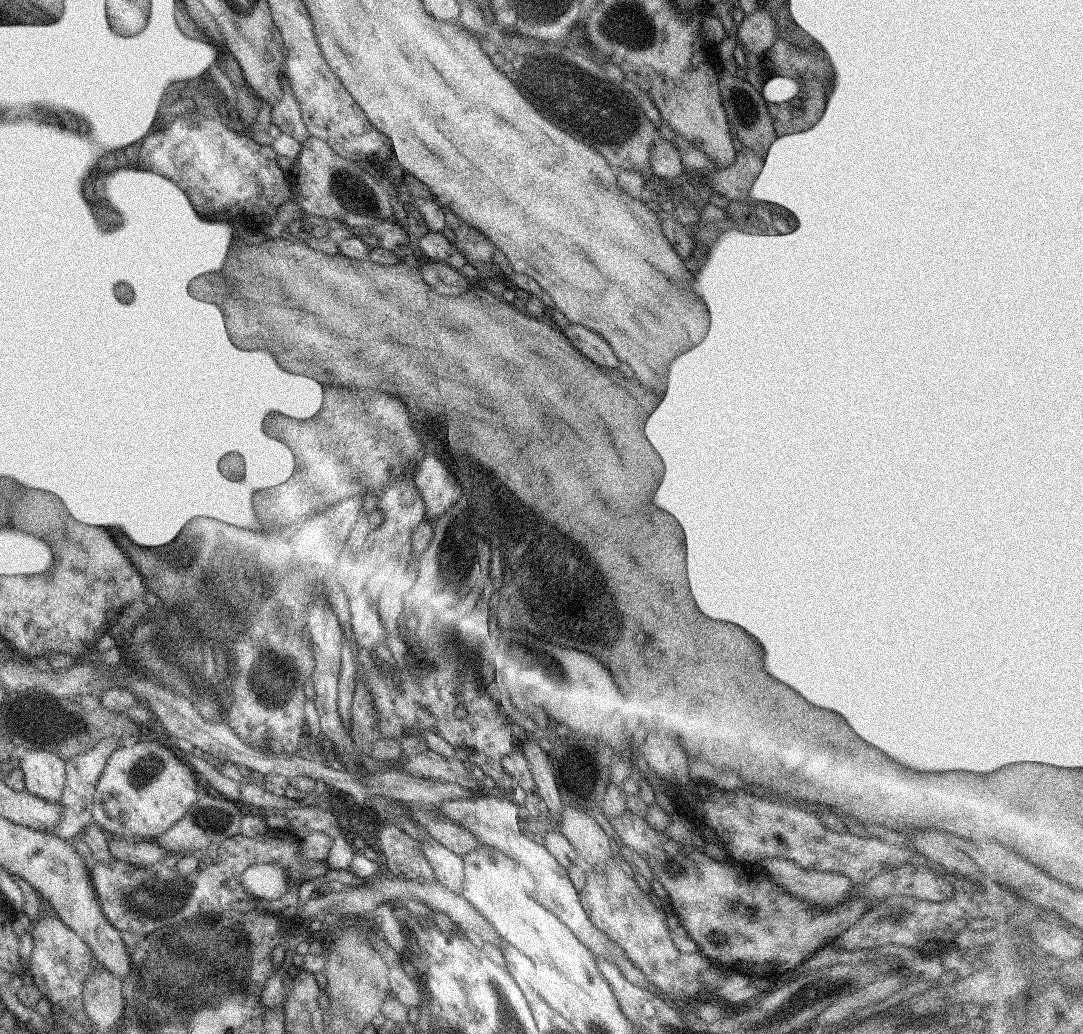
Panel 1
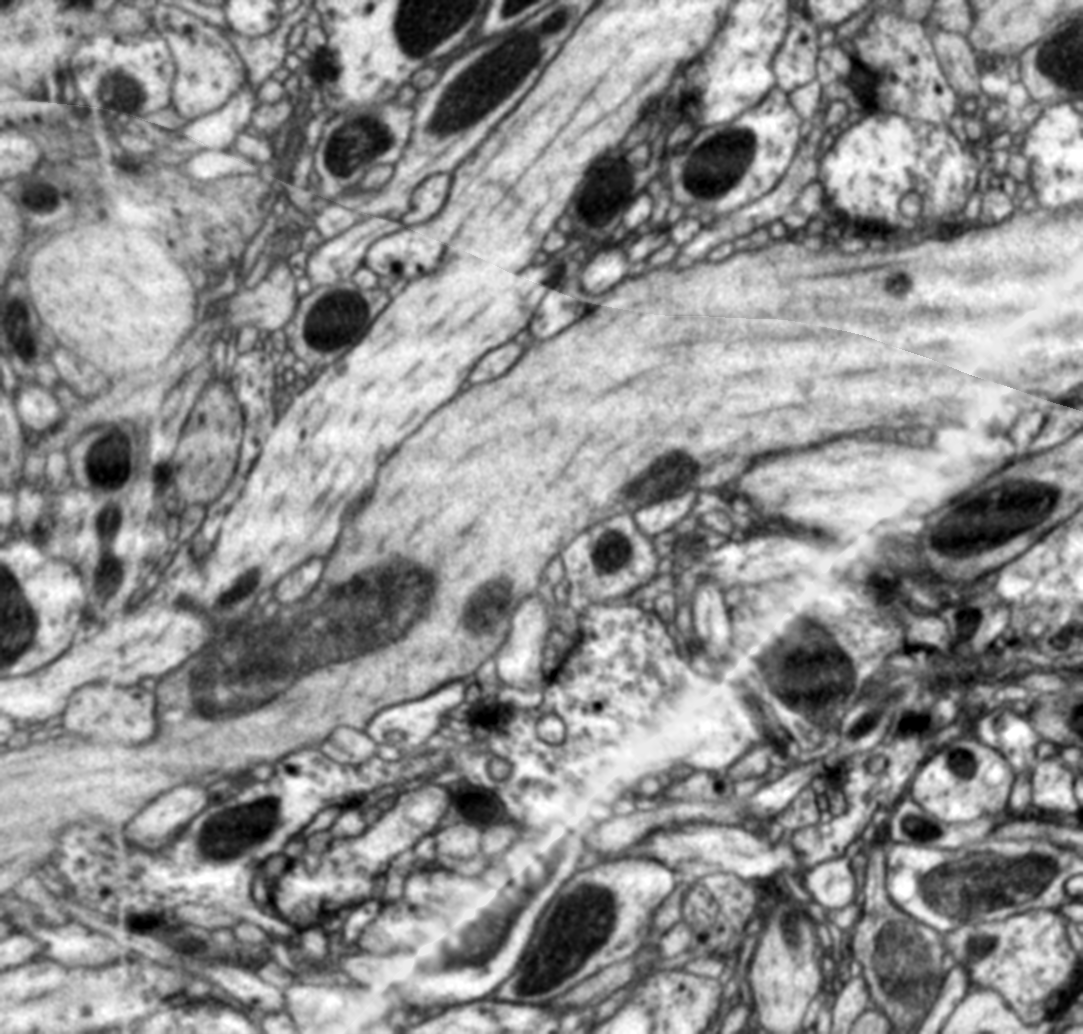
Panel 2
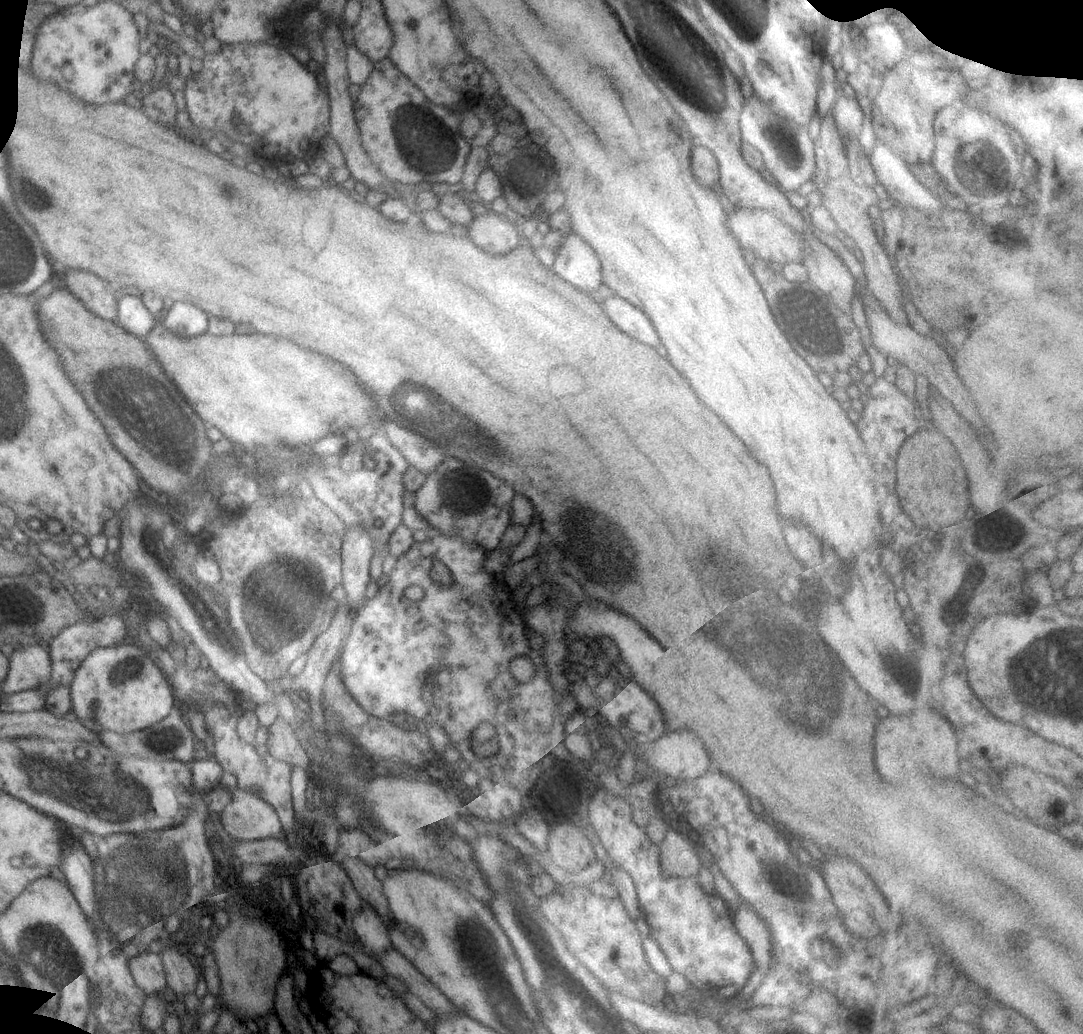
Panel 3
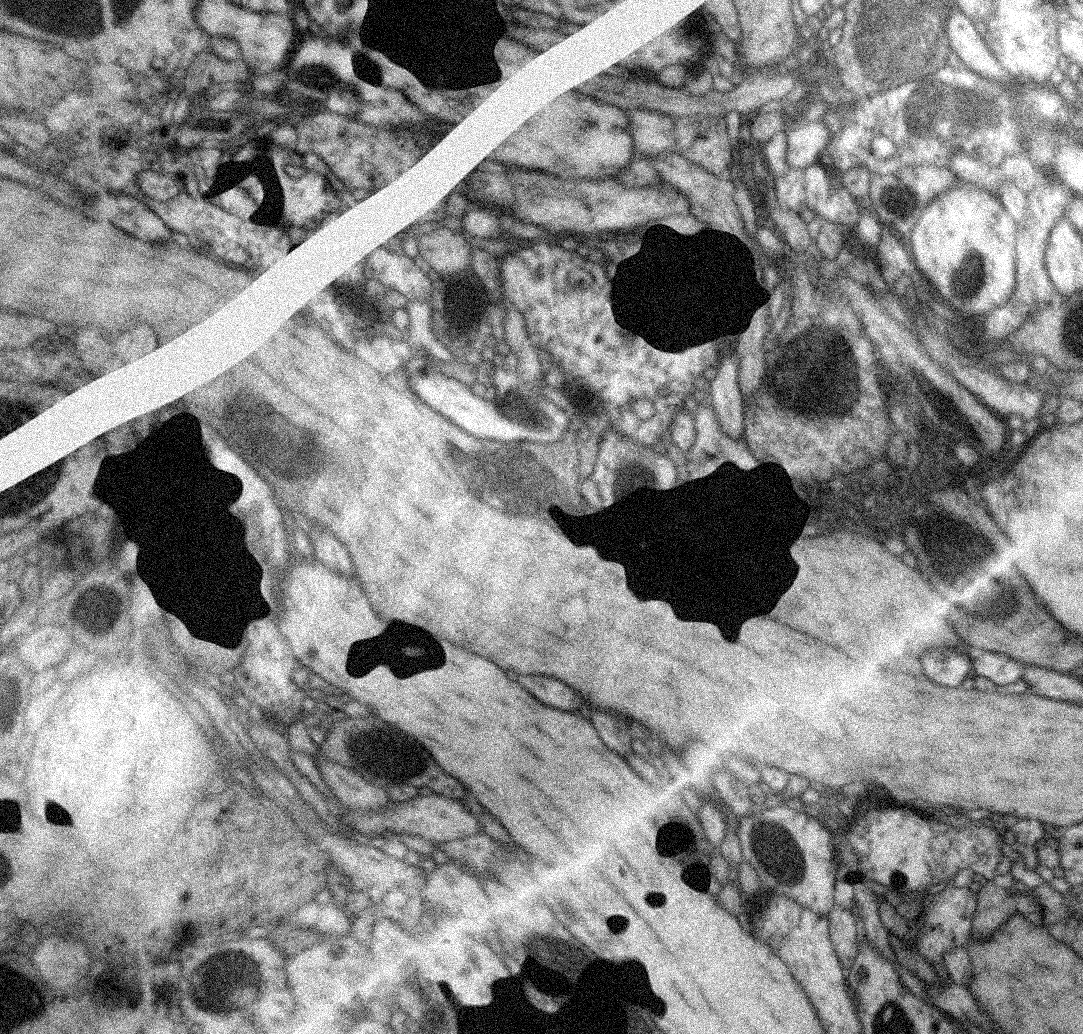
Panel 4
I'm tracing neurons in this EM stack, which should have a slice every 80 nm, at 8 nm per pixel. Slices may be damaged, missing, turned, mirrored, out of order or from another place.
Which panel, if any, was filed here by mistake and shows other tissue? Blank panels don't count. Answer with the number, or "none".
none

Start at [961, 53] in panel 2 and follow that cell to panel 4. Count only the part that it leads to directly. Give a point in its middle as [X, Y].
[997, 903]

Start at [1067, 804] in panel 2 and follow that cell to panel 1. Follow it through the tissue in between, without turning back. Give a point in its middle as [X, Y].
[44, 774]

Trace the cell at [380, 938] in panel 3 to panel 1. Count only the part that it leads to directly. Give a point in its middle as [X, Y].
[445, 866]

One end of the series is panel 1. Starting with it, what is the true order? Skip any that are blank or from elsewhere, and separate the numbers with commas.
1, 4, 3, 2

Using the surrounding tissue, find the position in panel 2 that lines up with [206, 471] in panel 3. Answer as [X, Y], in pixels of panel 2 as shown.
[913, 565]

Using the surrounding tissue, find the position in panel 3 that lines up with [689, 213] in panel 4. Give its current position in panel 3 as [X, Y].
[377, 786]

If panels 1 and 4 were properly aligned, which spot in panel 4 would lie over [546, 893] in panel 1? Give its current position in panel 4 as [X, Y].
[501, 176]

